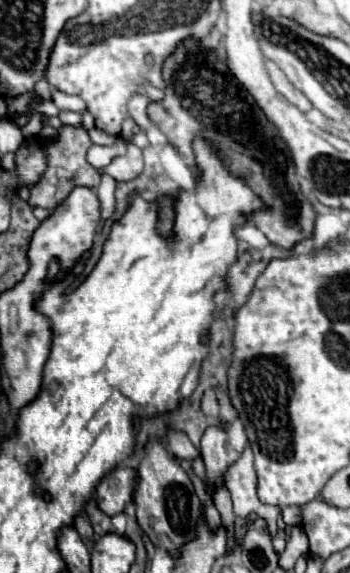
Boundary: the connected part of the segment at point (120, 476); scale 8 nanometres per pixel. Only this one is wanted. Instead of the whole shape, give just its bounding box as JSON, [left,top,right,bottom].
[97,468,139,516]

